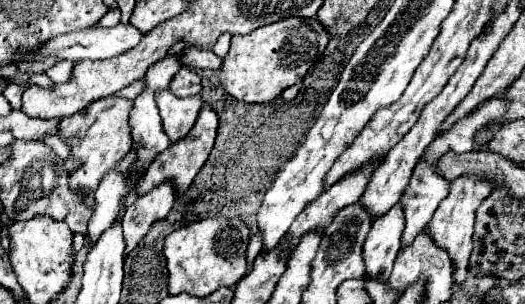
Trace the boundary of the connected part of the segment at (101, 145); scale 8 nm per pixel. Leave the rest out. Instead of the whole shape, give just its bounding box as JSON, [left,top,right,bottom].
[61,94,133,208]

